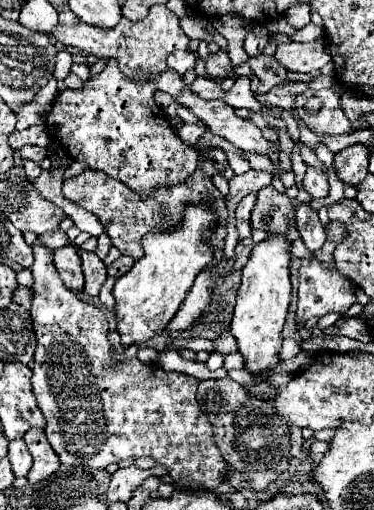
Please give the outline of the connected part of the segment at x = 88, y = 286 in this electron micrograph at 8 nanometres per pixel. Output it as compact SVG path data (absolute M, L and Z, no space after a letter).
M79 249L81 261L83 261L83 275L85 275L85 293L87 295L99 295L101 285L107 279L107 267L95 253L87 253Z

